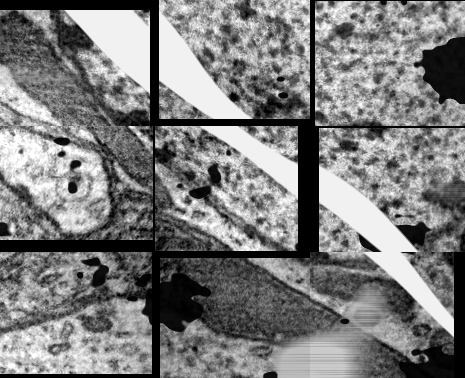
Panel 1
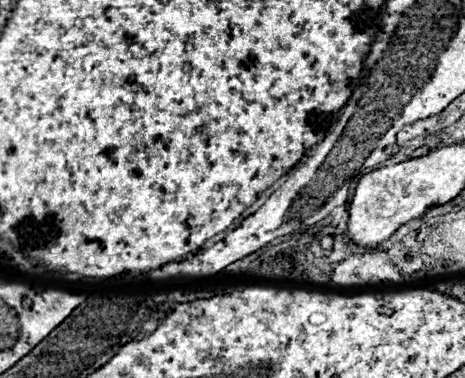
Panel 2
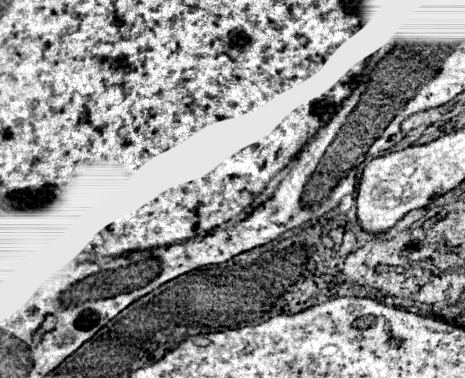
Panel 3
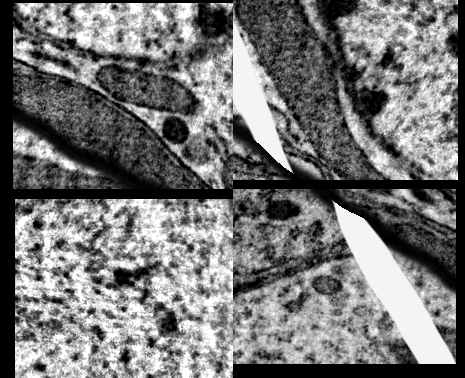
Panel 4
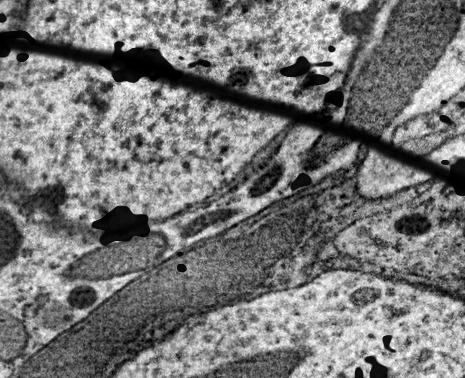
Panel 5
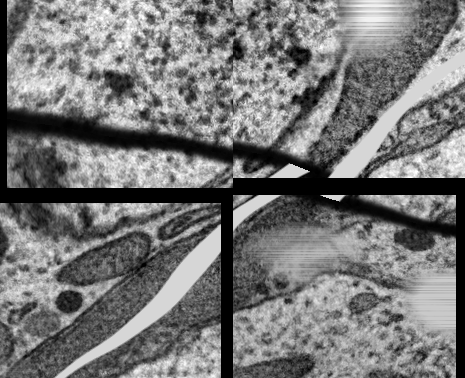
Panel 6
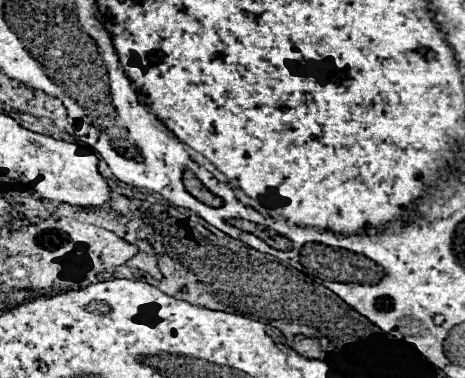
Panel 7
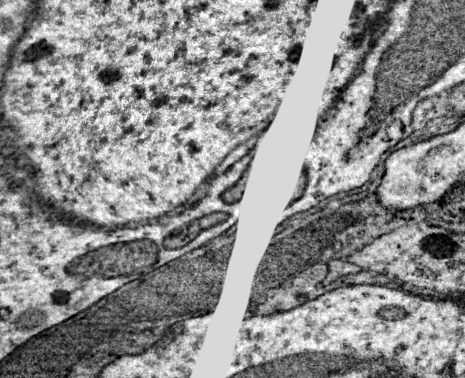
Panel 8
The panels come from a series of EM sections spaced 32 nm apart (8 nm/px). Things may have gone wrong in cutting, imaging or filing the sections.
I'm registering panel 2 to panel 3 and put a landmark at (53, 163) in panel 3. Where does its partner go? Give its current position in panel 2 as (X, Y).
(57, 185)

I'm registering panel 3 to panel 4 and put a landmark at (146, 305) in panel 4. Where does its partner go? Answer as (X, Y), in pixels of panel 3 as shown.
(104, 94)

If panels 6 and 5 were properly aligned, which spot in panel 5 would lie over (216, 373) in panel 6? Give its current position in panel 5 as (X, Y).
(221, 355)

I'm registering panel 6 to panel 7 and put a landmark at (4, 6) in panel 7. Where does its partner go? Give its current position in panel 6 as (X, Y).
(454, 4)

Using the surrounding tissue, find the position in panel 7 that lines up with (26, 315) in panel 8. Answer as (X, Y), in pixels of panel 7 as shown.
(415, 322)

